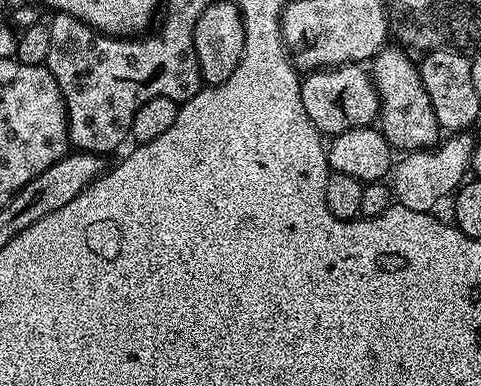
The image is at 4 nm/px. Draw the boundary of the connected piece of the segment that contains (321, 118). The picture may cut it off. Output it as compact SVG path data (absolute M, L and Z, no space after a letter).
M360 63L339 64L336 68L314 70L302 79L301 93L307 118L326 137L332 138L344 131L370 127L378 119L381 98L377 95L372 75L361 68L364 67Z

